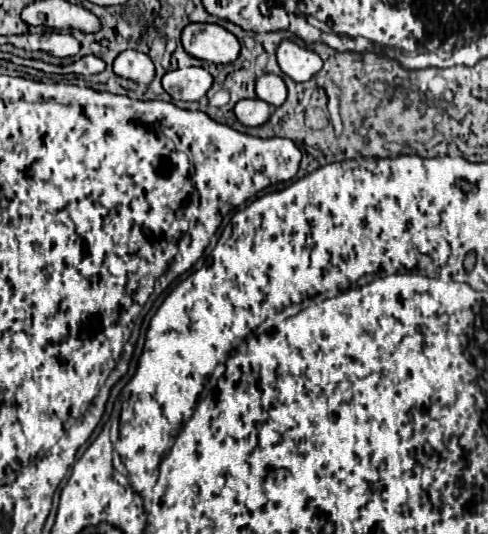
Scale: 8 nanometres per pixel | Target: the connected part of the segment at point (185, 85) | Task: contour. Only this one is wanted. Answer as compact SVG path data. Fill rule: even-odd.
M200 66L180 68L166 72L162 76L162 86L174 100L200 100L212 86L212 74Z

